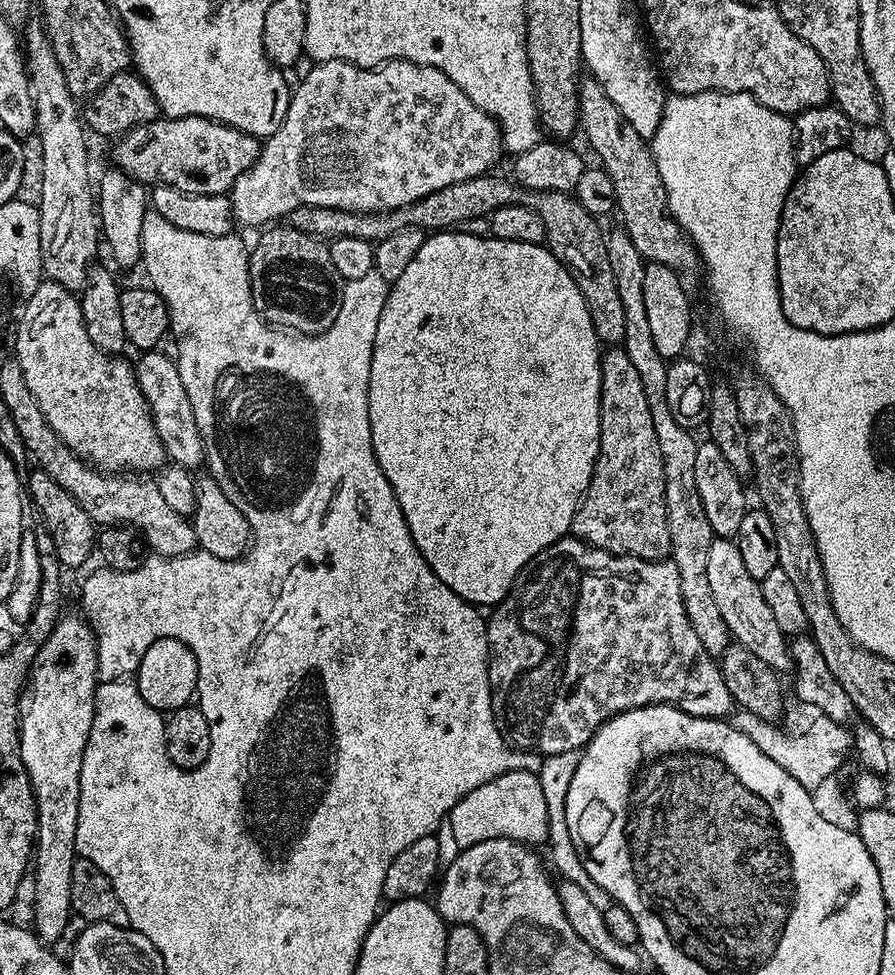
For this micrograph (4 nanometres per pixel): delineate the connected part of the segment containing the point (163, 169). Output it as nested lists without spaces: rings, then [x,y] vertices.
[[[202,116],[157,118],[144,125],[141,132],[133,130],[119,137],[117,144],[120,145],[115,161],[141,182],[159,175],[161,181],[169,184],[208,191],[219,189],[223,194],[260,157],[262,147],[257,137]]]

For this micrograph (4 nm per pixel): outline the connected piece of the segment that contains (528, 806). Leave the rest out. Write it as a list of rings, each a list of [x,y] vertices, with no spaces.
[[[507,772],[463,796],[450,813],[452,840],[463,850],[483,840],[506,836],[511,840],[536,842],[548,836],[548,796],[534,772]]]

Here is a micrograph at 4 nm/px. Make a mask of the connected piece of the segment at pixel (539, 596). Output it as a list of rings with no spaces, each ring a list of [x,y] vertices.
[[[565,538],[545,548],[532,561],[527,576],[515,589],[514,598],[509,598],[499,605],[493,611],[496,613],[493,614],[492,620],[490,616],[487,621],[490,649],[488,677],[492,683],[495,699],[498,701],[498,712],[502,717],[503,727],[517,749],[535,750],[548,758],[560,756],[563,752],[572,752],[575,748],[583,749],[593,734],[600,729],[601,724],[617,716],[619,712],[626,712],[629,708],[644,708],[647,704],[700,700],[699,715],[709,718],[727,717],[729,715],[727,712],[734,708],[734,701],[724,681],[721,665],[717,661],[716,664],[712,661],[715,660],[713,653],[701,647],[698,634],[695,633],[694,626],[688,617],[679,570],[672,562],[653,562],[639,560],[633,556],[615,556],[600,548],[594,548],[591,544],[585,544],[579,538]]]

